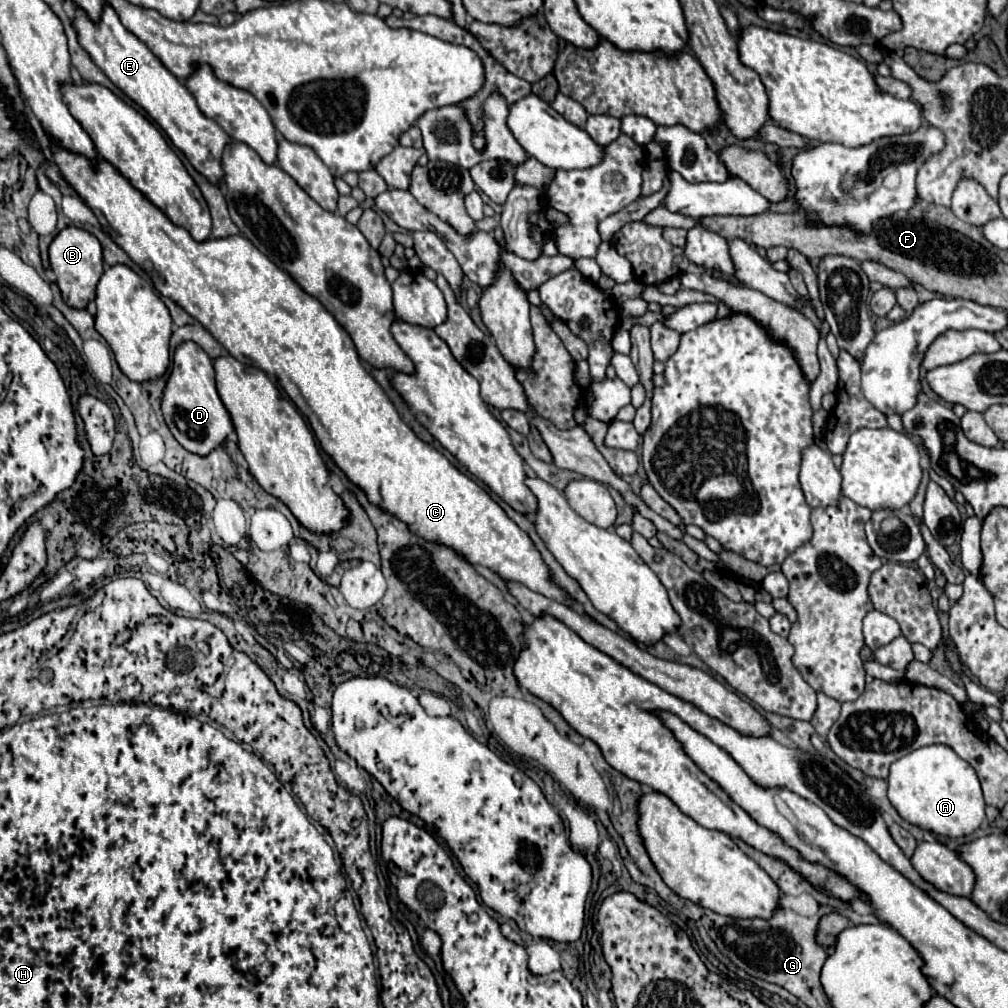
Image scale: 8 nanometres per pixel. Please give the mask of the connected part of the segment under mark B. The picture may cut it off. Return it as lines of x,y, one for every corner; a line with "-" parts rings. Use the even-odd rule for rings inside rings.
69,225
53,239
49,245
49,261
51,269
57,275
57,285
61,289
63,301
73,309
87,309
91,301
95,301
95,289
103,275
103,253
101,243
89,231

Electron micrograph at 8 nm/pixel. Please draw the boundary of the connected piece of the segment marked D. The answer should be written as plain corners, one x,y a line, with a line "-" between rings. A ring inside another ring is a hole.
191,341
181,343
173,355
173,369
165,385
161,409
173,437
183,449
195,455
209,455
211,451
215,451
215,447
223,445
229,433
235,431
231,415
217,393
213,361
197,343

